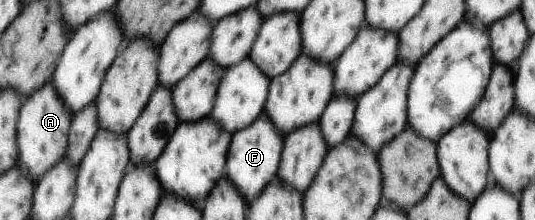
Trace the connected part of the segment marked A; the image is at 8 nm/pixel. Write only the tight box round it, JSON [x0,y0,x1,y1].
[18,82,75,182]

